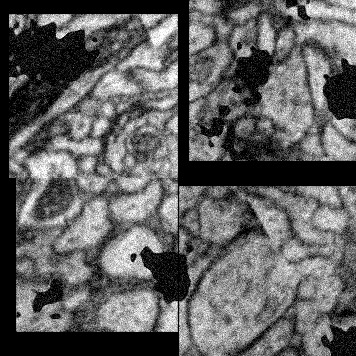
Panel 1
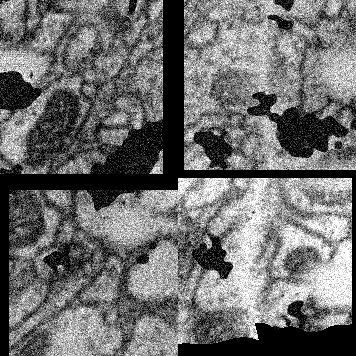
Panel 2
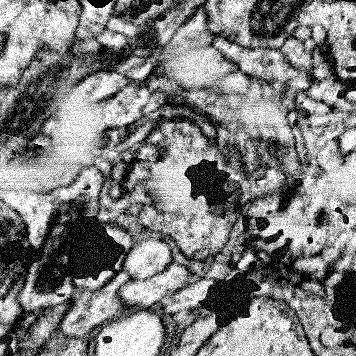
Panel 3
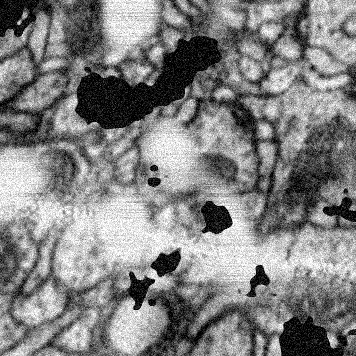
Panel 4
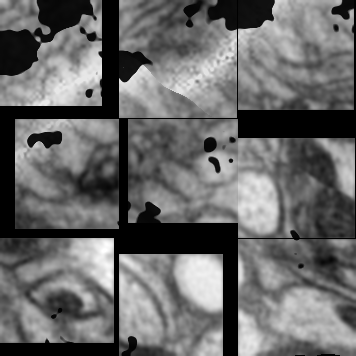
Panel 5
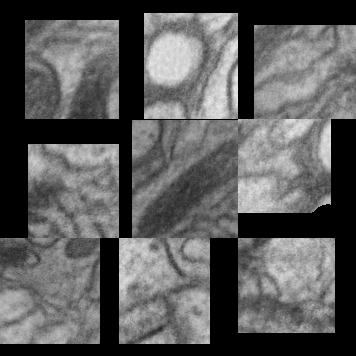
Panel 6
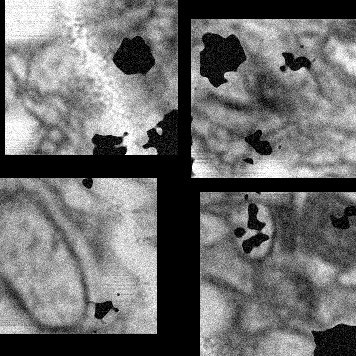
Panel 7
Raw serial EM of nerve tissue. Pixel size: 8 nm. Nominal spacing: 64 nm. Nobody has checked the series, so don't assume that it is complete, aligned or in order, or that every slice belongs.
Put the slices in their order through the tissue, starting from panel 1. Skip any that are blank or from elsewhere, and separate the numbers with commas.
1, 6, 3, 7, 5, 2, 4

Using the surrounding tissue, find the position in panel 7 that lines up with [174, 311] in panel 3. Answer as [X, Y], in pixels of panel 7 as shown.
[103, 217]

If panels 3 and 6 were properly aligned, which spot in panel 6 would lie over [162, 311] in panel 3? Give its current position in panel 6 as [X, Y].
[203, 28]

